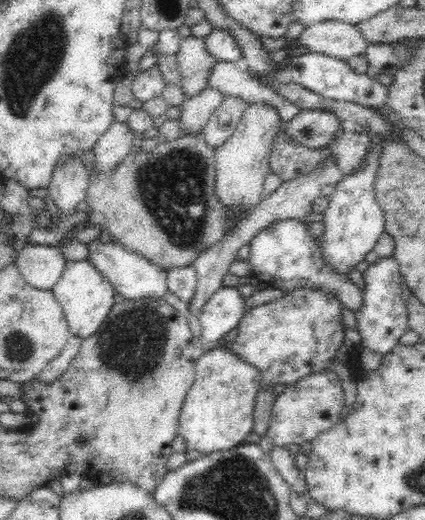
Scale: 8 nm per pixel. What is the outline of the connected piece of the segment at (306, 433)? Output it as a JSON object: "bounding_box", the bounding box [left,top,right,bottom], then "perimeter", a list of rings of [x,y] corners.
{"bounding_box":[265,369,344,447],"perimeter":[[[331,369],[304,376],[294,384],[286,385],[283,392],[276,396],[265,434],[280,447],[311,442],[341,419],[339,412],[344,405],[344,395],[338,375]]]}

